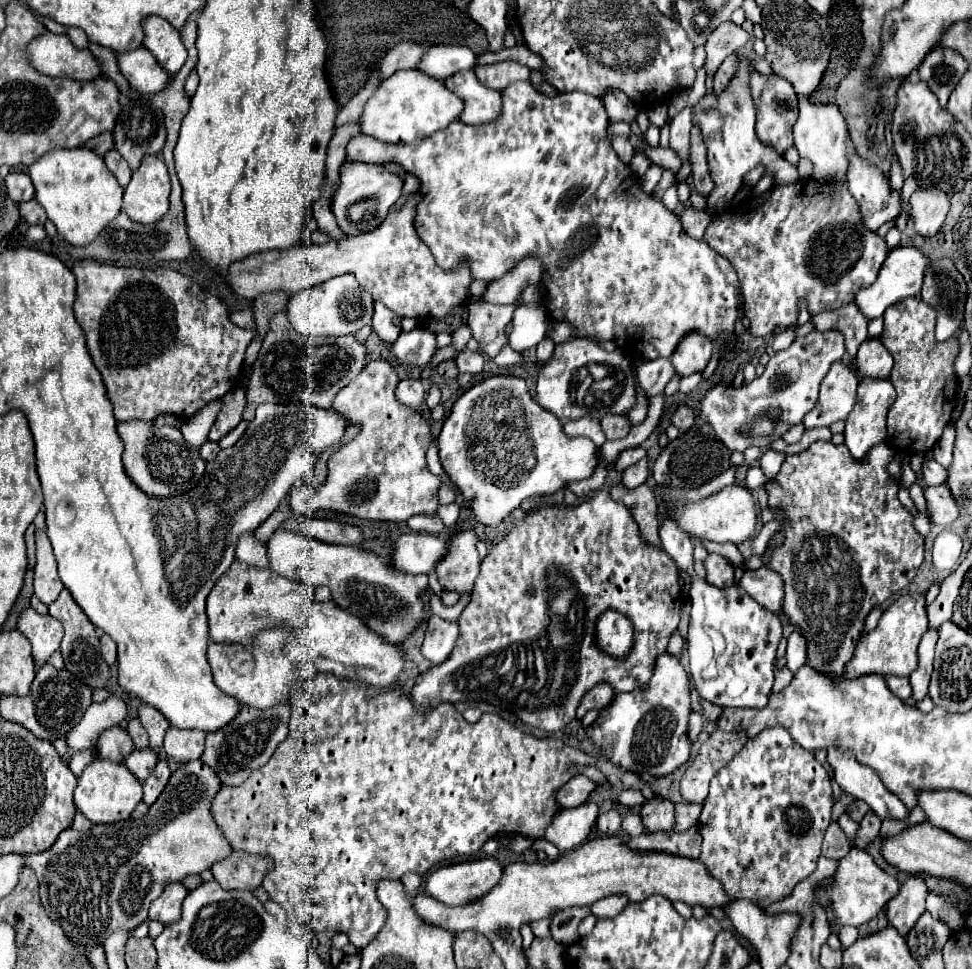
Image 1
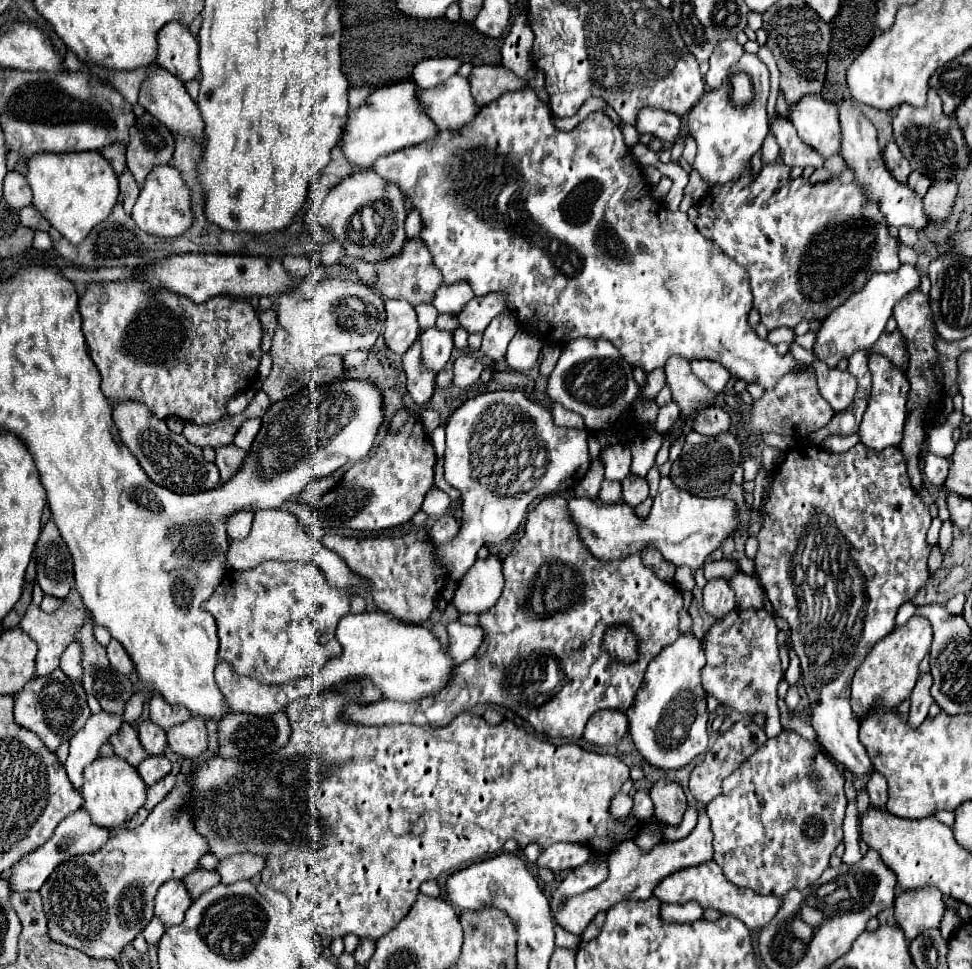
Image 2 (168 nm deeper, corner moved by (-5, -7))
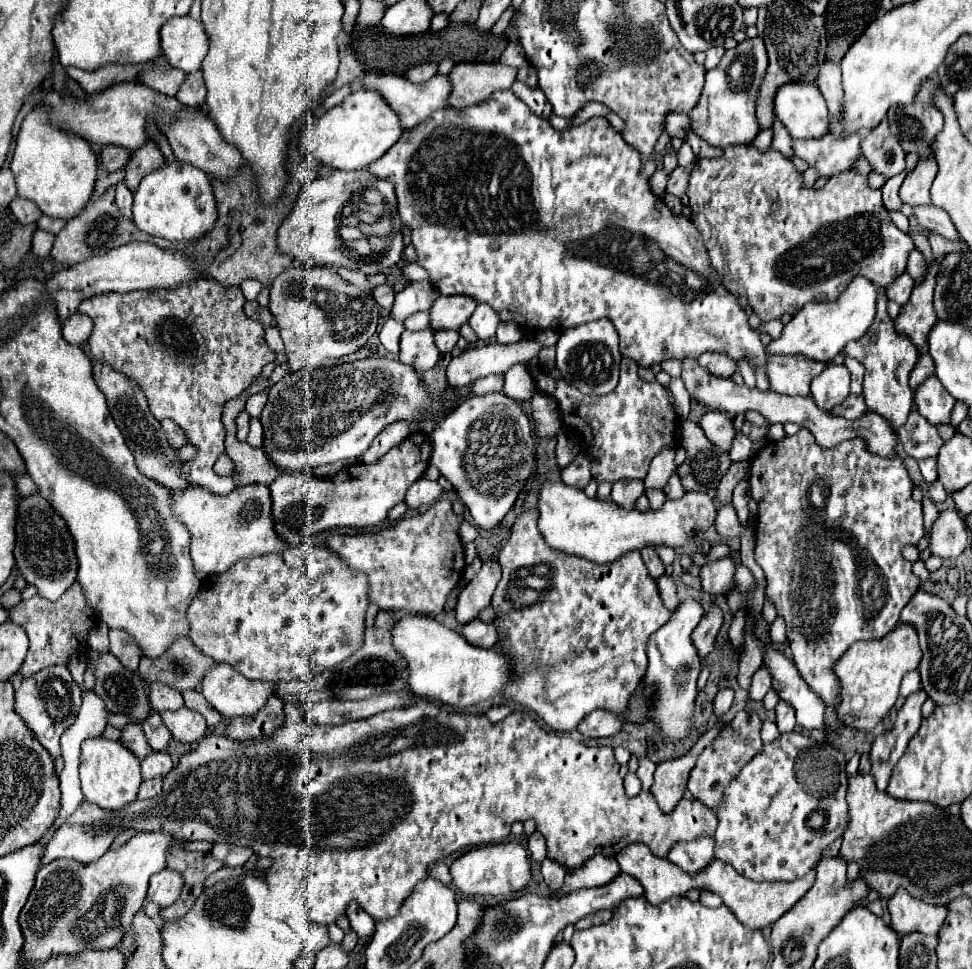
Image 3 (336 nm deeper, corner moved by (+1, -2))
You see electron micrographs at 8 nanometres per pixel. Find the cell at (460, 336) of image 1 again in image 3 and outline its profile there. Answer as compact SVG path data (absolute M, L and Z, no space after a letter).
M439 295L431 307L431 329L455 329L467 323L477 309L477 301L465 295Z

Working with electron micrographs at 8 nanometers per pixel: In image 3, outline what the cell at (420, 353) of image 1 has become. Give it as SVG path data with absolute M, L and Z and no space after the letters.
M433 331L433 335L435 335L435 345L441 353L449 353L459 339L457 331Z

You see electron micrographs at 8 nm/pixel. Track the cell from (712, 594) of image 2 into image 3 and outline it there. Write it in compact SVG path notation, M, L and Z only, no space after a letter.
M713 601L713 603L711 603L711 609L703 615L701 623L699 623L697 629L693 631L693 643L695 643L695 647L697 647L697 651L699 651L701 657L707 655L707 653L713 649L715 637L717 637L717 631L719 631L719 627L721 627L721 623L723 623L723 611L721 611L721 607Z

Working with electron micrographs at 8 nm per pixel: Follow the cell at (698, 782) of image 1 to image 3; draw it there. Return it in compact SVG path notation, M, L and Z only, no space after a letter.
M739 711L733 721L721 727L719 735L701 751L695 767L689 773L687 789L693 793L695 799L705 803L709 809L721 803L721 793L725 785L761 751L763 741L759 737L759 731L761 731L761 719L753 711Z

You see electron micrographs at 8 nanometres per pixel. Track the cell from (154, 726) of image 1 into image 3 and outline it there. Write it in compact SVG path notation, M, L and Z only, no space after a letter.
M151 685L149 701L153 711L163 713L163 711L177 711L183 707L183 697L177 689L169 689L165 685Z

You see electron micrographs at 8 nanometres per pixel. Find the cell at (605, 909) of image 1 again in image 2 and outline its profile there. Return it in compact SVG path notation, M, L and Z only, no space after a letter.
M701 810L699 812L699 824L695 826L695 830L677 842L659 842L653 846L651 852L643 852L641 848L637 848L637 844L633 840L621 842L611 856L607 858L609 862L609 878L595 886L593 890L587 890L583 894L577 896L569 896L563 900L563 906L559 908L559 912L555 914L555 922L571 932L571 934L581 934L589 922L595 918L597 912L601 910L609 910L611 906L615 906L621 900L647 900L653 896L653 888L661 882L663 876L681 870L681 868L689 868L689 866L699 866L707 860L713 858L713 834L711 834L711 822L707 818L707 812Z

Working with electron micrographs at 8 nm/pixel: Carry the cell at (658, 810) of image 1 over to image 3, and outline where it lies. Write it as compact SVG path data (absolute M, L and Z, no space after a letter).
M719 727L707 731L687 755L683 755L679 759L667 759L657 765L651 795L655 797L655 801L663 813L671 813L677 807L677 803L681 801L681 797L685 793L689 769L693 769L697 755L701 753L701 749L705 745L709 745L709 741L713 741L717 731L719 731Z

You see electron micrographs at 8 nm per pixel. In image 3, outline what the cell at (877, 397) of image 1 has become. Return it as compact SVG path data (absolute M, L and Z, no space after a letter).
M881 291L881 305L877 309L877 317L873 321L873 325L869 327L869 333L865 333L865 337L861 337L861 341L853 341L845 347L845 353L849 357L859 359L865 365L865 381L863 381L863 399L869 411L879 413L893 431L897 431L909 417L909 409L913 403L913 393L909 389L909 375L911 369L917 363L917 349L915 345L905 339L899 337L893 329L893 321L887 315L887 297Z

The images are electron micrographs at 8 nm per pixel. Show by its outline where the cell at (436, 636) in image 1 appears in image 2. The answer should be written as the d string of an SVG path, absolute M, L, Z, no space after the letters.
M461 622L449 624L449 654L457 664L473 658L483 644L483 628L481 626L467 626Z

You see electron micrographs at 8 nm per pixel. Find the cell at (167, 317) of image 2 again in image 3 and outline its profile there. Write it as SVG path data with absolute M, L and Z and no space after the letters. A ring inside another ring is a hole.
M199 279L193 285L171 291L155 289L93 295L79 305L79 313L85 313L93 319L93 331L87 339L91 359L101 361L137 381L149 401L151 413L159 421L167 417L173 419L187 433L189 443L193 443L199 453L185 465L185 473L193 483L205 487L213 495L227 495L235 489L231 477L219 477L213 471L213 463L225 451L225 429L221 425L223 405L231 399L237 399L259 377L261 369L275 361L275 353L267 349L263 325L243 313L243 303L245 297L239 287L227 287L215 279ZM191 341L195 341L197 349L193 349L193 355L187 357Z

